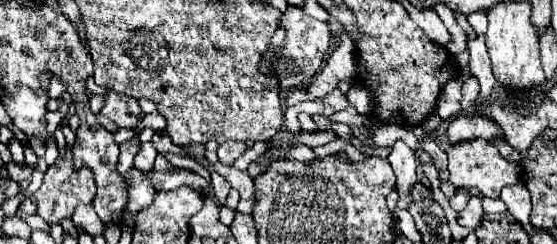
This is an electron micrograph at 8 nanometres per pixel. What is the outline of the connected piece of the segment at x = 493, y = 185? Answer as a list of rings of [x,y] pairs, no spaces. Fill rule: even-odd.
[[[482,138],[465,141],[457,147],[453,147],[453,153],[451,153],[451,147],[449,147],[447,155],[449,155],[449,173],[451,173],[449,183],[453,183],[457,189],[477,187],[483,195],[487,195],[491,199],[497,199],[505,185],[517,185],[521,181],[520,167],[503,159],[499,151],[489,141]],[[455,157],[459,157],[459,159],[455,159]],[[465,169],[467,169],[467,173],[465,173]]]

